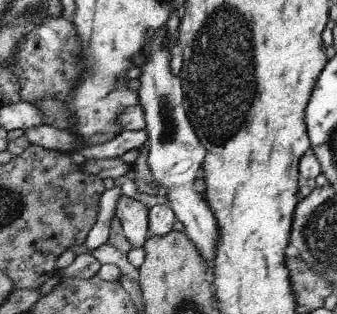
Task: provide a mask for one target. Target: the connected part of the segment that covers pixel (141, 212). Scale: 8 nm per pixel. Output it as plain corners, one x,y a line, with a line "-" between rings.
123,194
115,204
113,216
121,223
125,236
125,248
139,248
147,236
148,209
141,201
134,200

